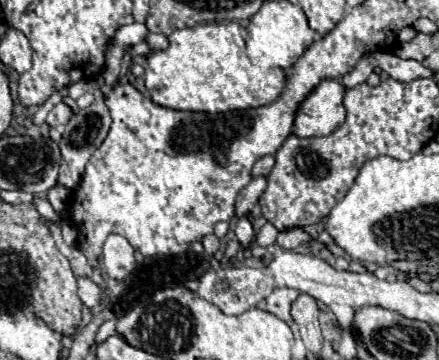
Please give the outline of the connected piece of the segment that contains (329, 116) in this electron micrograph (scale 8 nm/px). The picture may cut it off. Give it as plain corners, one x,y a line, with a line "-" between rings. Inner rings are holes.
326,79
322,81
298,107
296,121
294,121
294,133
298,137
318,137
318,135
330,135
334,133
346,119
346,107
344,107
344,95
346,87
338,79

